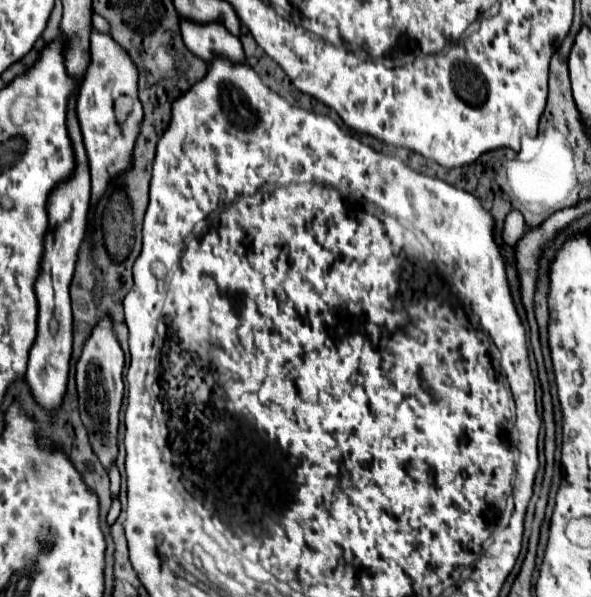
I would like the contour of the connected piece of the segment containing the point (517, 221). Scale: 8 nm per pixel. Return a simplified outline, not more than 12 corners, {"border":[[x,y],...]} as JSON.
{"border":[[511,210],[503,222],[503,242],[515,242],[527,230],[523,216]]}

